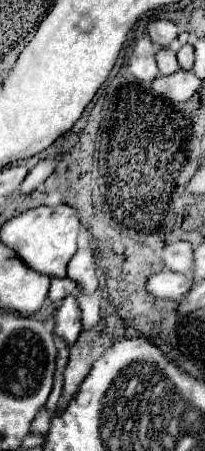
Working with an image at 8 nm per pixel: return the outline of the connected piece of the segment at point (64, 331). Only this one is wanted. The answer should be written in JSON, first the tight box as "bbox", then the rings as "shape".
{"bbox":[55,295,83,345],"shape":[[[69,295],[63,301],[63,305],[57,311],[57,315],[55,315],[55,333],[59,337],[63,337],[69,345],[73,345],[77,341],[81,329],[83,329],[83,323],[81,323],[81,307],[79,307],[77,299],[73,295]]]}

